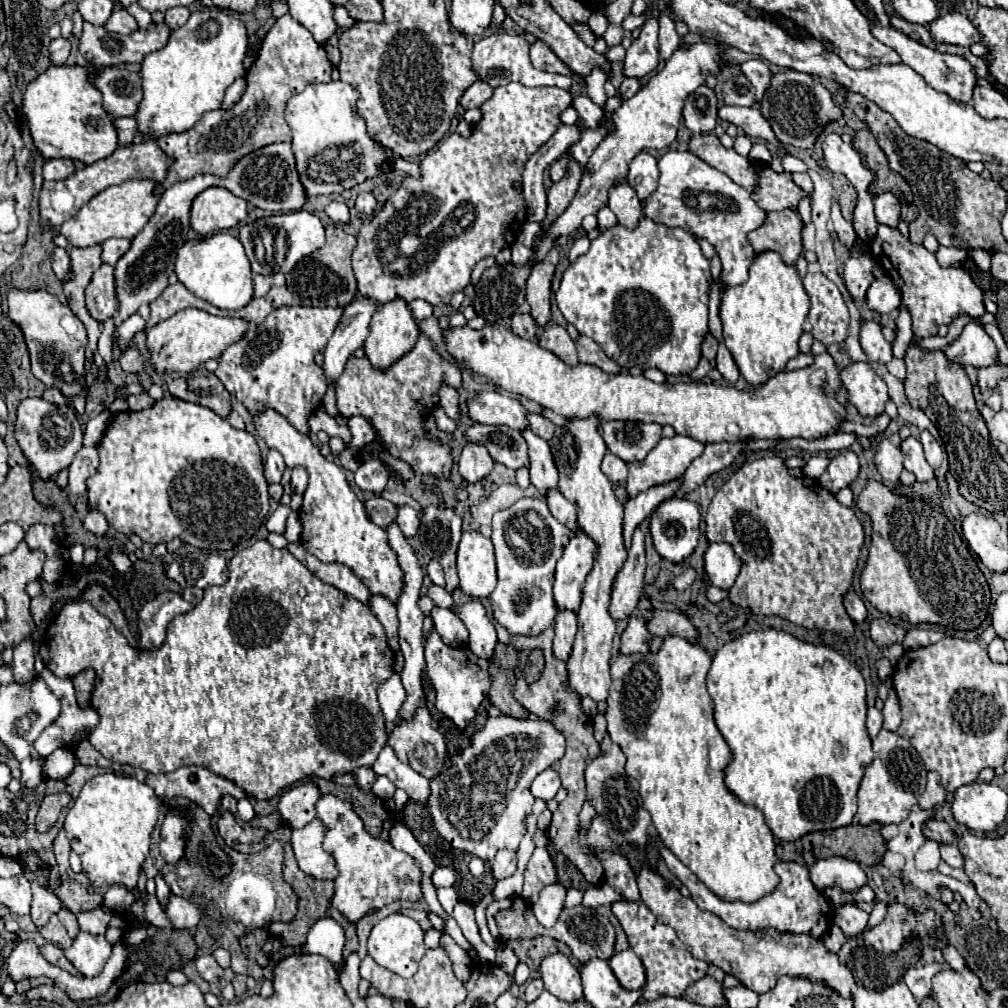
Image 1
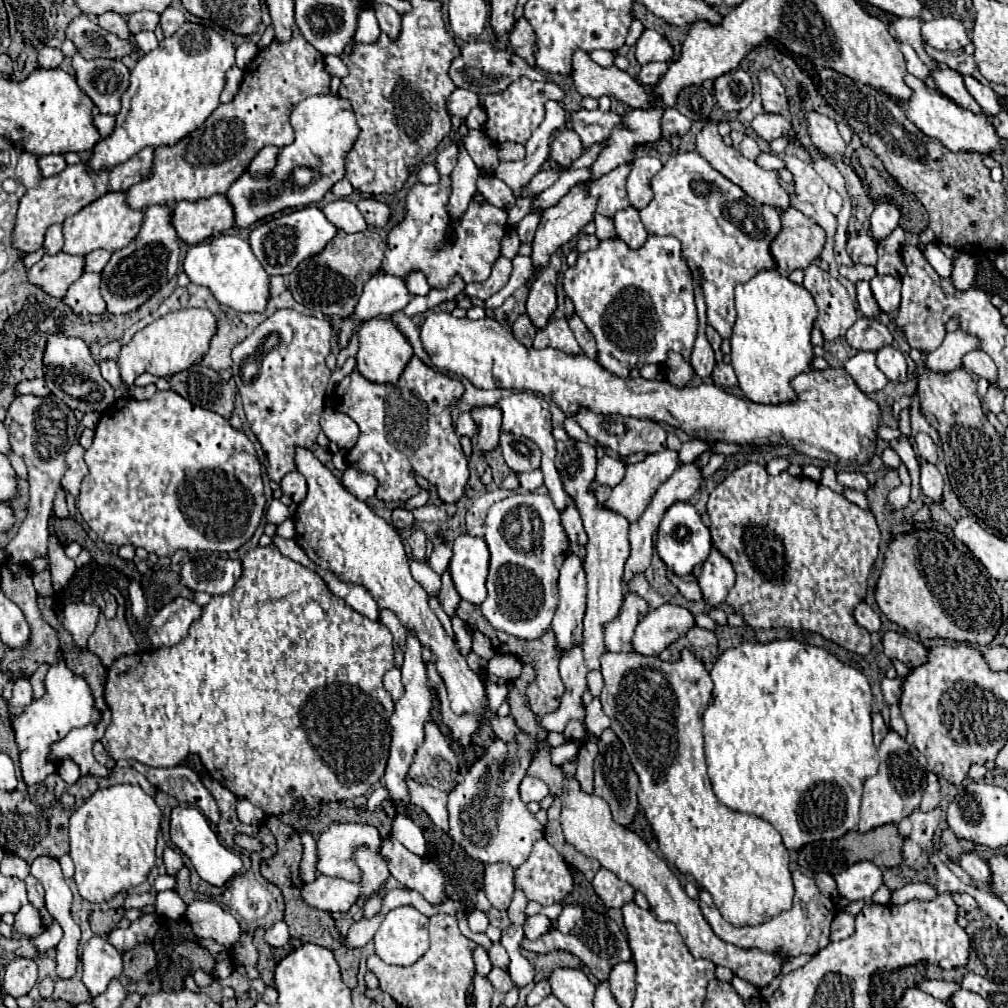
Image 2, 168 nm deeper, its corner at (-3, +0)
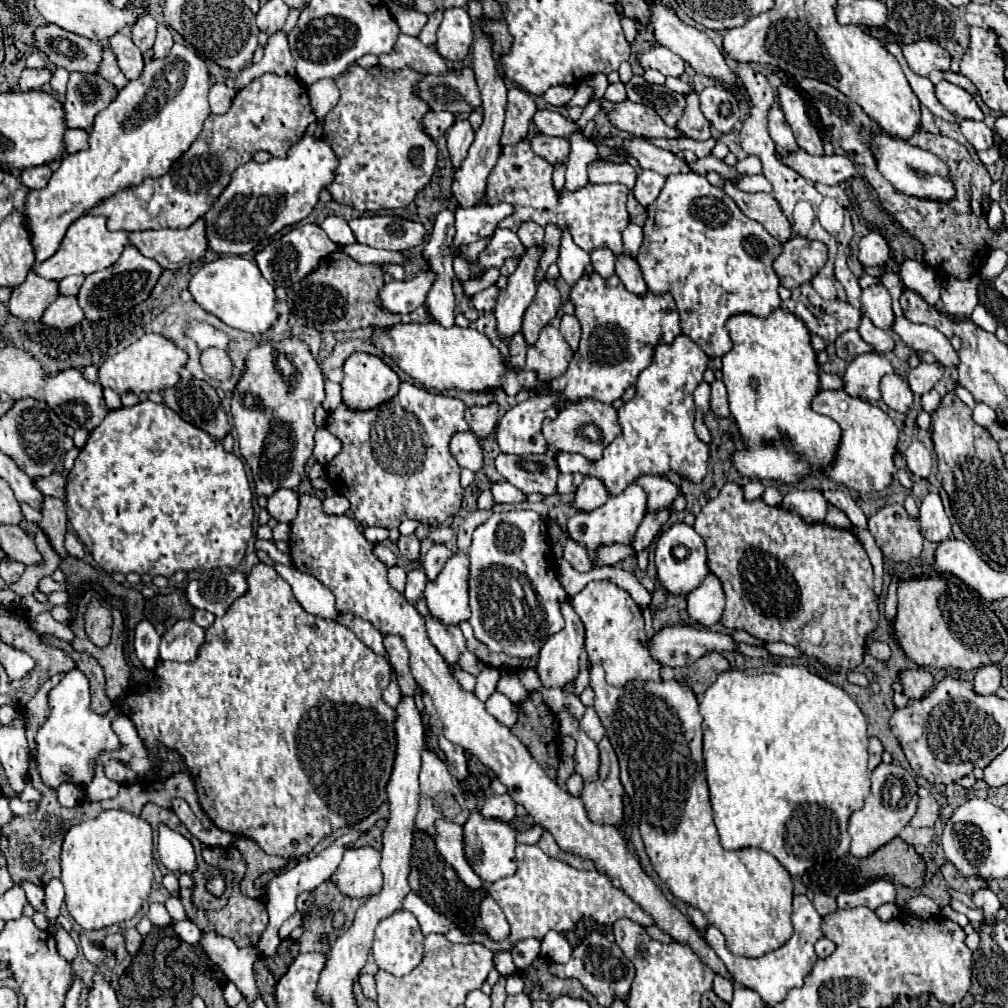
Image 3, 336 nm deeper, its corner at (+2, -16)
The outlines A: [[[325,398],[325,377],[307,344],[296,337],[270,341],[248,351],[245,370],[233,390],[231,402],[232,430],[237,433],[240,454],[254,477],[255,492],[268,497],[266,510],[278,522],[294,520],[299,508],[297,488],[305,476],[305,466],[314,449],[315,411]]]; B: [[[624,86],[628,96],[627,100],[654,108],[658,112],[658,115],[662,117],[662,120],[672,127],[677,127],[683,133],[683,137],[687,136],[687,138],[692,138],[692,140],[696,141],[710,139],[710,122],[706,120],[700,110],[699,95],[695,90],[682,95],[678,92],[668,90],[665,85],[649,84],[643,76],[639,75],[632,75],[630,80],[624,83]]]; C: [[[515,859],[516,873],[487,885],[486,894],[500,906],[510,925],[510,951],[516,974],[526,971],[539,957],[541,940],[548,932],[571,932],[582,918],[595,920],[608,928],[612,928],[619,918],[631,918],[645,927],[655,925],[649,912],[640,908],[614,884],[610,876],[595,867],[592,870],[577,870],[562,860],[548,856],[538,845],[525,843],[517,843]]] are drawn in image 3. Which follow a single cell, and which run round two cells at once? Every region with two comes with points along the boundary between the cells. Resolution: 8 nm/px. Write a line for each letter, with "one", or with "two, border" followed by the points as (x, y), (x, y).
A: two, border (295, 490), (293, 488), (280, 487), (268, 497)
B: two, border (683, 95), (684, 104), (681, 115), (675, 123), (676, 126)
C: two, border (540, 941), (533, 937), (527, 937), (518, 941), (511, 948)

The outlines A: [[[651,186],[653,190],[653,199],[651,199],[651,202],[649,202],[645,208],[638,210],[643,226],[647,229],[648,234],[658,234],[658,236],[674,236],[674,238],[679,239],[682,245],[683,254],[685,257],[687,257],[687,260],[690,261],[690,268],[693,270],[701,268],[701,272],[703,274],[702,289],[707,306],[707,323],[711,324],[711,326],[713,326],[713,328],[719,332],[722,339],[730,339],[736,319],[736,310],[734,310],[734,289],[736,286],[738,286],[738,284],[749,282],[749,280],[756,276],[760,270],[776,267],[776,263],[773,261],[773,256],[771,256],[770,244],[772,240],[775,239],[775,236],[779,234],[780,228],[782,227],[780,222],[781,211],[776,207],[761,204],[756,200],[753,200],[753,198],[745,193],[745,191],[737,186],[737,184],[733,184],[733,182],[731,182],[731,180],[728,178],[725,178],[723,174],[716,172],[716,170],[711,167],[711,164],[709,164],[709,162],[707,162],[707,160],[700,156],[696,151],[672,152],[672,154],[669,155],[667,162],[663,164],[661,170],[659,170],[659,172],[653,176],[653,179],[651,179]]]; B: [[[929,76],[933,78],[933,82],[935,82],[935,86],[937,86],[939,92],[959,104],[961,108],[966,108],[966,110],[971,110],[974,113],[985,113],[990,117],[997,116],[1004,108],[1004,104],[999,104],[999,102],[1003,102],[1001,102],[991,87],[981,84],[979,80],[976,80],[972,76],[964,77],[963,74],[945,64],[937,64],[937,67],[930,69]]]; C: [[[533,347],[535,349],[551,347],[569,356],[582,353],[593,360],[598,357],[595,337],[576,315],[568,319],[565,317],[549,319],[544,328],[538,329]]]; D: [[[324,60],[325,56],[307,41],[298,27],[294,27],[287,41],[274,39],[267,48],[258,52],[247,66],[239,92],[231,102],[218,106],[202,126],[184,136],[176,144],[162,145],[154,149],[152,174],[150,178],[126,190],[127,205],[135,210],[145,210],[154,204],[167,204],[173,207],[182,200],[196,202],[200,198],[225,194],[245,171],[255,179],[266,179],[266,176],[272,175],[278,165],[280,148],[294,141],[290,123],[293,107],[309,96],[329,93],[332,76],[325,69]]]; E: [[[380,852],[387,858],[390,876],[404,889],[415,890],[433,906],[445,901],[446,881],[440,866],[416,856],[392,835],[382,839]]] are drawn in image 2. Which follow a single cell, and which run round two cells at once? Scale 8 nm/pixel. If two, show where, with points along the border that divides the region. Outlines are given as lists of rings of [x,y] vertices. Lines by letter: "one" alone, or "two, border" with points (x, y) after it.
A: one
B: two, border (964, 77), (964, 87), (982, 112)
C: two, border (568, 319), (568, 326), (576, 339), (580, 352)
D: two, border (279, 148), (271, 144), (264, 146), (248, 163), (246, 170)
E: one

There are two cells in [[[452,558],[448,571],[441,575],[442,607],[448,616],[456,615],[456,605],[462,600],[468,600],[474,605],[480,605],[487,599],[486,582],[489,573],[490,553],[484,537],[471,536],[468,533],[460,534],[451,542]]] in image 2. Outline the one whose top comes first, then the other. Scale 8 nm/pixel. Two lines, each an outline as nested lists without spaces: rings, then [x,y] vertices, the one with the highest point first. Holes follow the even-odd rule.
[[[460,534],[451,542],[452,558],[448,572],[462,600],[480,605],[487,599],[486,582],[490,553],[484,537]]]
[[[448,571],[441,575],[441,581],[443,611],[445,611],[449,617],[454,616],[456,615],[456,605],[459,605],[461,596],[459,596],[459,592],[457,592],[457,589],[455,589],[455,584],[453,584],[453,580],[451,579]]]

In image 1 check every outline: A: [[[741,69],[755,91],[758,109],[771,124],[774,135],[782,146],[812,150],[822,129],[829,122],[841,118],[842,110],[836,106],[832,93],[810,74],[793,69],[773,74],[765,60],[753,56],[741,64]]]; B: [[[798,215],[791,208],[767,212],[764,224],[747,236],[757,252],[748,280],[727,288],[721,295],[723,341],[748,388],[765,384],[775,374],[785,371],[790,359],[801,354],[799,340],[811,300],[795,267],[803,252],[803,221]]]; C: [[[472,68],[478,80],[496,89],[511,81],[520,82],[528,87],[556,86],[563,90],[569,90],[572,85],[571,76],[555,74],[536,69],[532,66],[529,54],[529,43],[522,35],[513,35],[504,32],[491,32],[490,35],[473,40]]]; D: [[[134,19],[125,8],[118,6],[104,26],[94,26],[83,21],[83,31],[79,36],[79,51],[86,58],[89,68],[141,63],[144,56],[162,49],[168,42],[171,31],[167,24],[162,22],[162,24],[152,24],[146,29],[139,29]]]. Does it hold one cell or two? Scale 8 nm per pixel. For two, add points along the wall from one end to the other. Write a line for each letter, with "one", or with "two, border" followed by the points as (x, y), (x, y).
A: two, border (773, 74), (765, 89), (758, 104)
B: two, border (757, 254), (767, 250), (775, 251), (785, 263), (794, 266)
C: one
D: two, border (102, 27), (109, 31), (123, 34), (129, 34), (139, 29)

